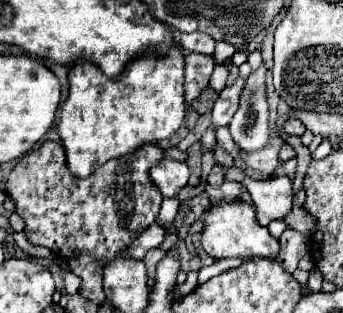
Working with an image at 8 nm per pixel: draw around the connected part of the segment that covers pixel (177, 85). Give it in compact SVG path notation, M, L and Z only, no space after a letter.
M178 44L162 58L140 56L138 60L132 60L118 80L108 80L98 70L98 66L78 60L70 70L68 80L70 80L70 94L60 112L58 132L62 138L64 152L66 152L68 170L78 178L90 176L94 170L98 170L102 164L106 164L112 158L136 152L138 148L142 148L142 144L156 144L160 140L172 138L178 132L178 128L182 126L184 112L186 112L184 54Z

